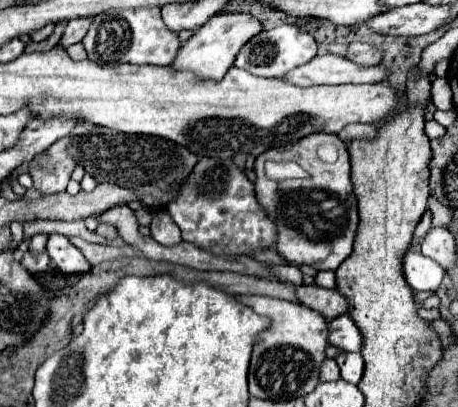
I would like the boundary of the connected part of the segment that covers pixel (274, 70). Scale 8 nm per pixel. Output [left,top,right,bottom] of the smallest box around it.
[235,25,317,77]

